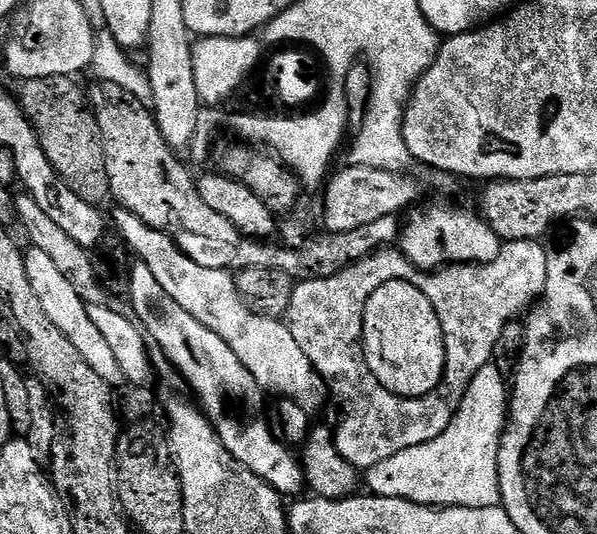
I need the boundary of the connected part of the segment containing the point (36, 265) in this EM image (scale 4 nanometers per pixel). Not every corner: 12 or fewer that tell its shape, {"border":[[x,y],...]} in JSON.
{"border":[[42,250],[27,278],[47,318],[110,386],[123,377],[85,301]]}

